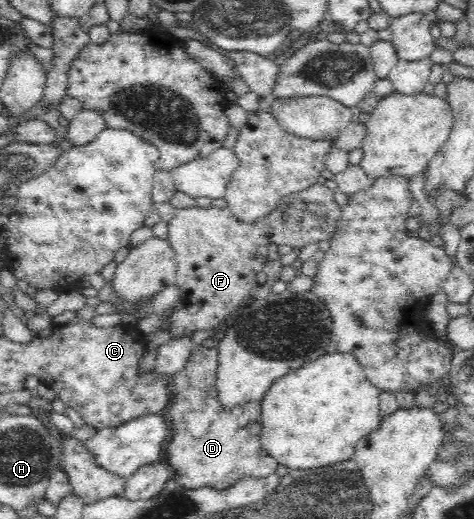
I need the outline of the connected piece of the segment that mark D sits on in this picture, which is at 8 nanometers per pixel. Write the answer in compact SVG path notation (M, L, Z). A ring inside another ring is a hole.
M197 346L187 366L170 378L171 400L166 411L169 414L165 416L171 420L173 429L172 440L168 444L167 464L171 468L174 481L188 490L211 486L213 490L223 491L245 478L260 478L276 474L279 467L277 460L271 458L261 446L261 403L248 402L229 410L221 406L216 387L217 354L217 347Z

